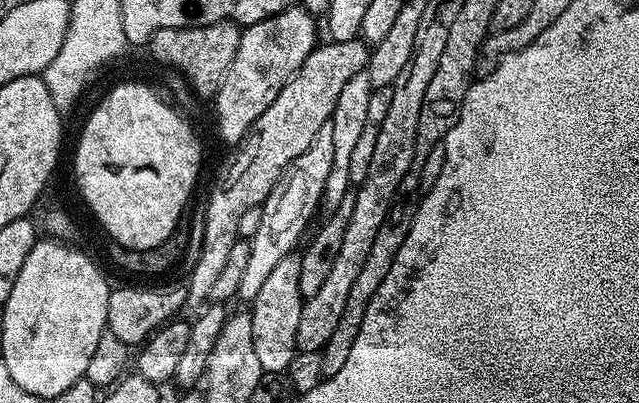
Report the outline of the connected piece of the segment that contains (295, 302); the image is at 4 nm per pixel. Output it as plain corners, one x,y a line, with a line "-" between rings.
290,253
282,258
266,276
266,281
259,289
258,296
251,301
251,332
253,333
254,352
264,372
270,376
285,373
290,360
297,354
296,340
298,321
301,316
303,298
298,288
298,277
301,272
301,260
297,253

